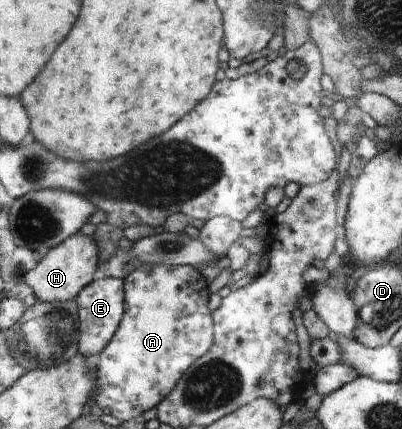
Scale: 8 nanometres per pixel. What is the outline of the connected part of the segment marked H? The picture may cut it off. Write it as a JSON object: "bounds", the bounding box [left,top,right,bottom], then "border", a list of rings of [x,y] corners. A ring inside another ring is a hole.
{"bounds":[23,235,99,303],"border":[[[72,235],[57,247],[50,248],[37,267],[24,275],[23,282],[32,289],[36,301],[47,303],[71,301],[99,276],[98,259],[98,247],[92,236]]]}

